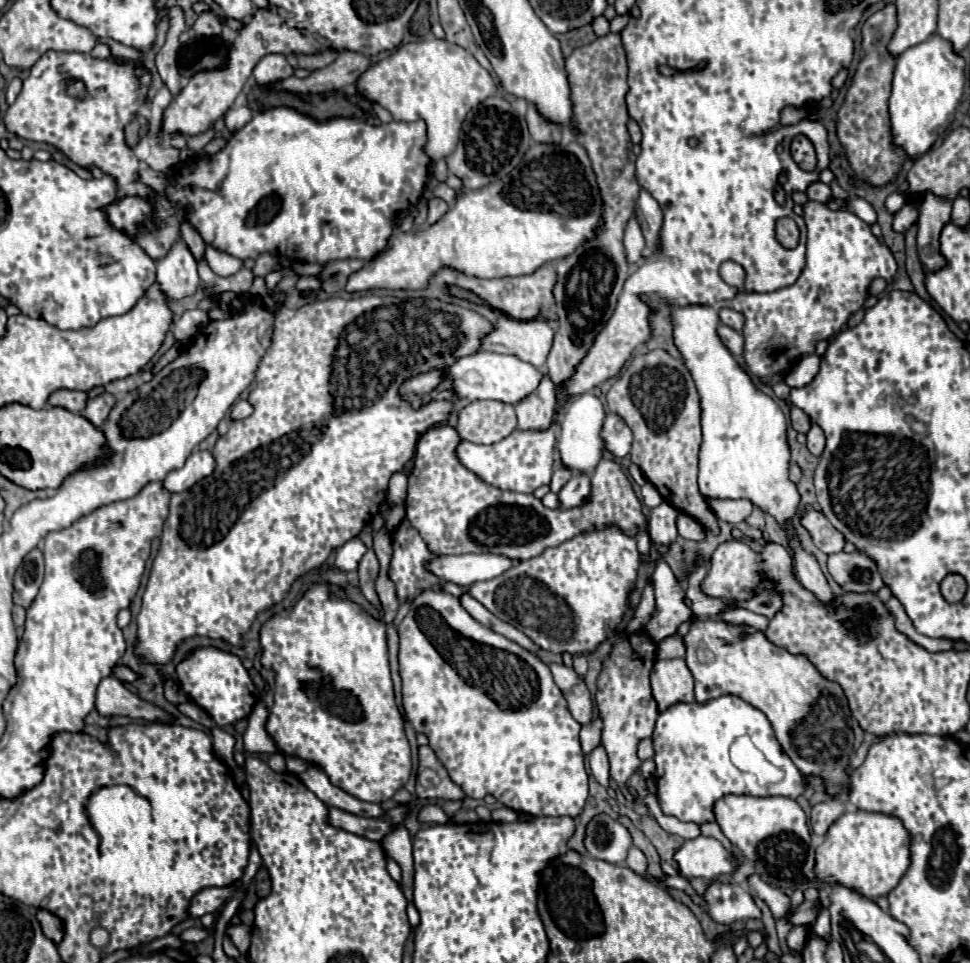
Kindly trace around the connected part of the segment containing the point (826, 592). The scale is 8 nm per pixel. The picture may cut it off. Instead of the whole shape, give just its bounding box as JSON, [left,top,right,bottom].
[795,549,835,605]

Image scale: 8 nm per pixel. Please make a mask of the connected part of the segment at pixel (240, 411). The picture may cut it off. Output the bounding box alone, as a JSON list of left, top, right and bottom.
[231,399,253,419]

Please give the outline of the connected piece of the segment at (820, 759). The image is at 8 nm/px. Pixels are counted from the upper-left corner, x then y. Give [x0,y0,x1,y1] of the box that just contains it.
[645,569,855,793]

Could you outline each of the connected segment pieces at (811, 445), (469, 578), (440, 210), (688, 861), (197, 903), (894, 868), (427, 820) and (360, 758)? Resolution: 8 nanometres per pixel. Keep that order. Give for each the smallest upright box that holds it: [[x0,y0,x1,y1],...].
[[807,425,825,455],[429,553,513,585],[427,199,449,225],[673,835,735,879],[187,883,239,919],[817,811,911,899],[418,805,449,824],[261,585,411,803]]

